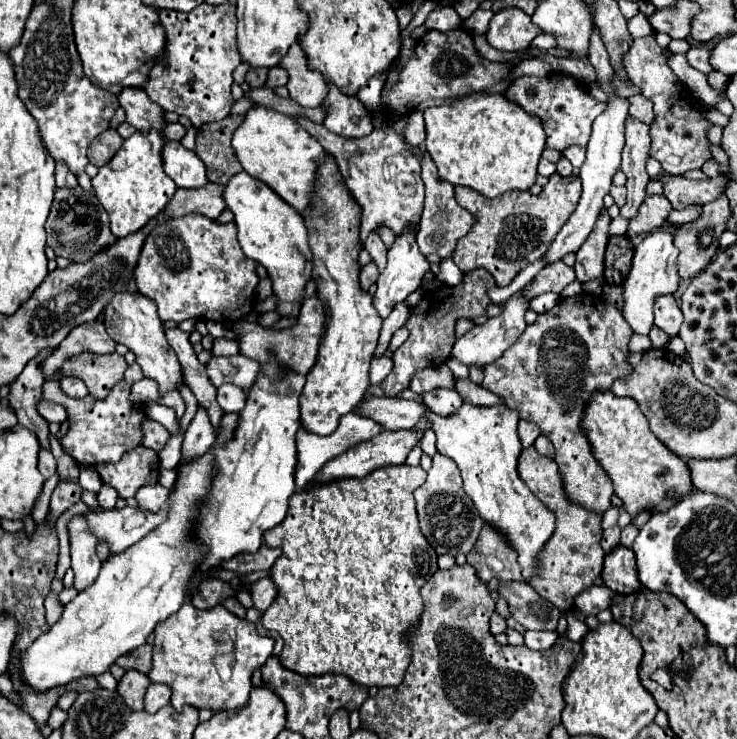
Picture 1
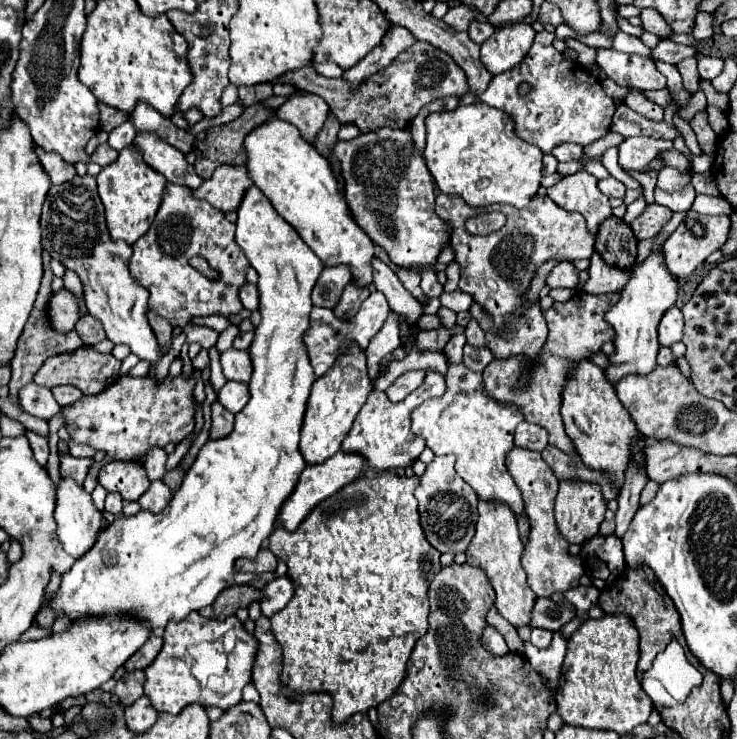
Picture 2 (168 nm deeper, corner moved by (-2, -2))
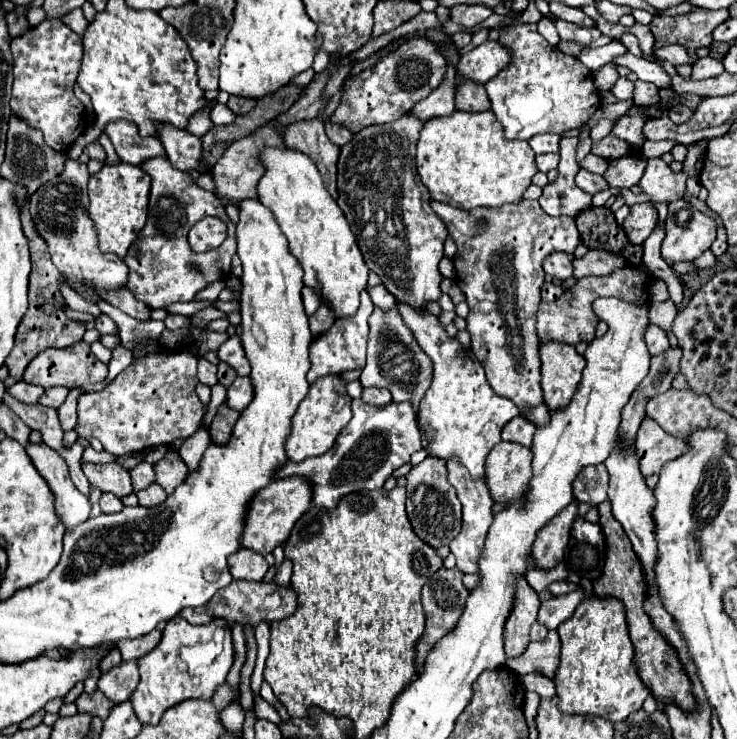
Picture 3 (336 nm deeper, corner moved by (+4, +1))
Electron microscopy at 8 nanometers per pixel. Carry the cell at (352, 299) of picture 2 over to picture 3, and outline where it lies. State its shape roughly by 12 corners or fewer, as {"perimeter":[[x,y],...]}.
{"perimeter":[[326,304],[308,318],[312,338],[322,336],[334,324]]}

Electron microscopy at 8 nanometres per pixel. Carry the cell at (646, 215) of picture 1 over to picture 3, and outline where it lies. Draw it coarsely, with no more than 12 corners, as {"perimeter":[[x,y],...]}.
{"perimeter":[[634,204],[624,220],[632,244],[644,244],[658,222],[652,204]]}

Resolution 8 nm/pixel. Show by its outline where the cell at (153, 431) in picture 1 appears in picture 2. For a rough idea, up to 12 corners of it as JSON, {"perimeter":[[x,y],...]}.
{"perimeter":[[162,447],[146,453],[144,467],[150,481],[164,477],[166,453]]}

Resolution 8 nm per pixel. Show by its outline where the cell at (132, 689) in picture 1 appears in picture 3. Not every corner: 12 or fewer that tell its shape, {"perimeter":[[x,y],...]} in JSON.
{"perimeter":[[136,660],[98,678],[98,690],[118,704],[130,698],[140,674]]}

